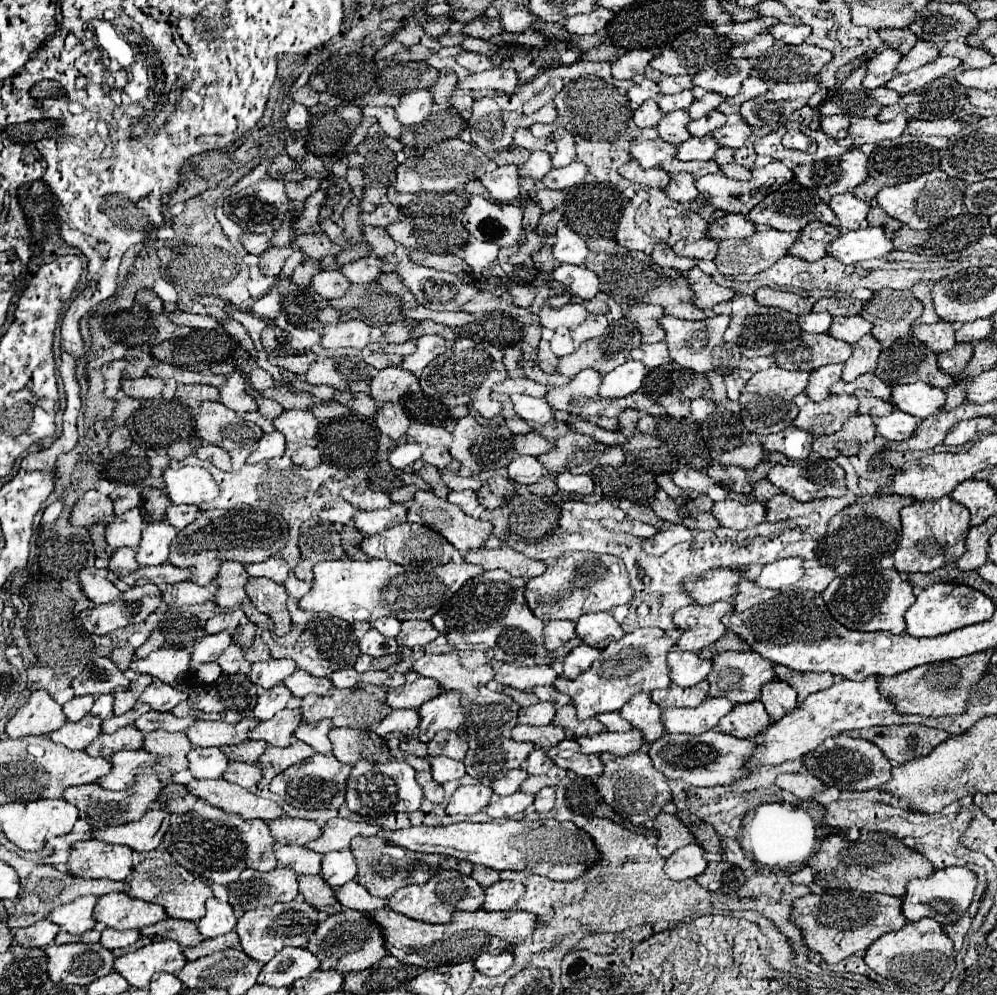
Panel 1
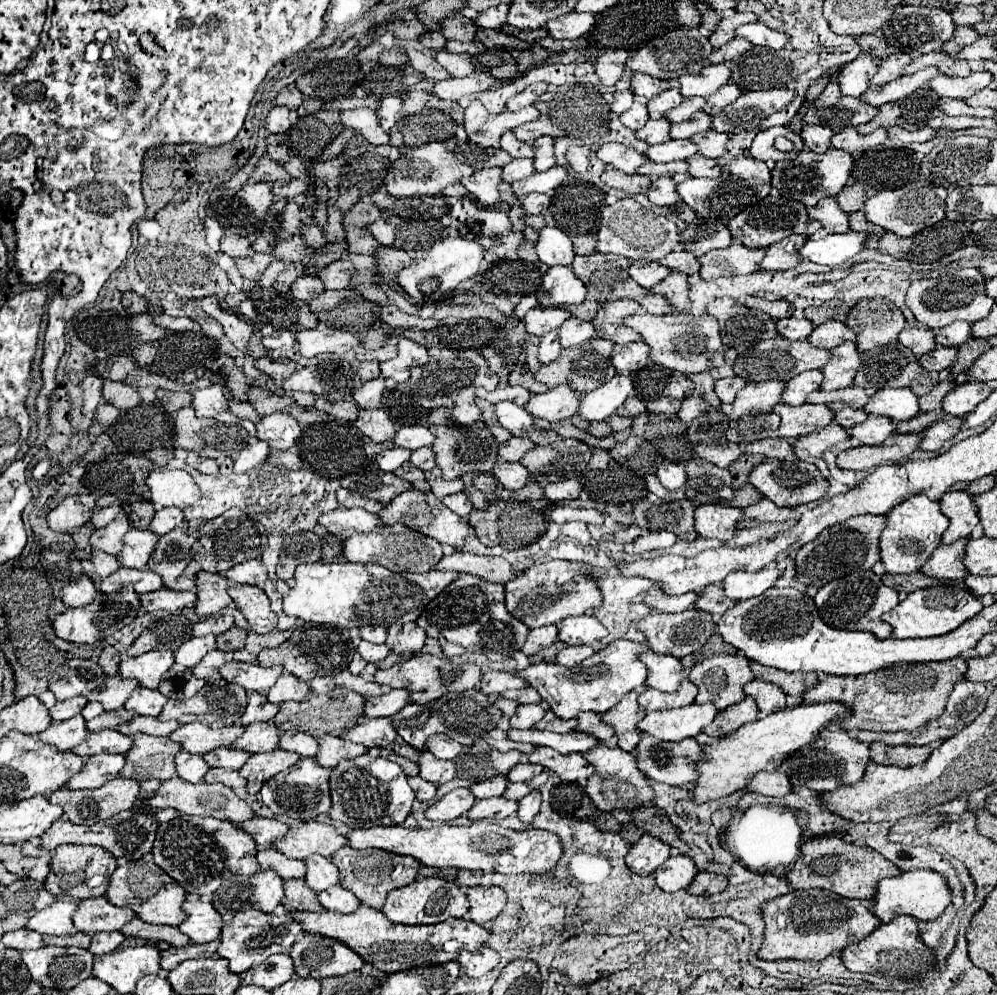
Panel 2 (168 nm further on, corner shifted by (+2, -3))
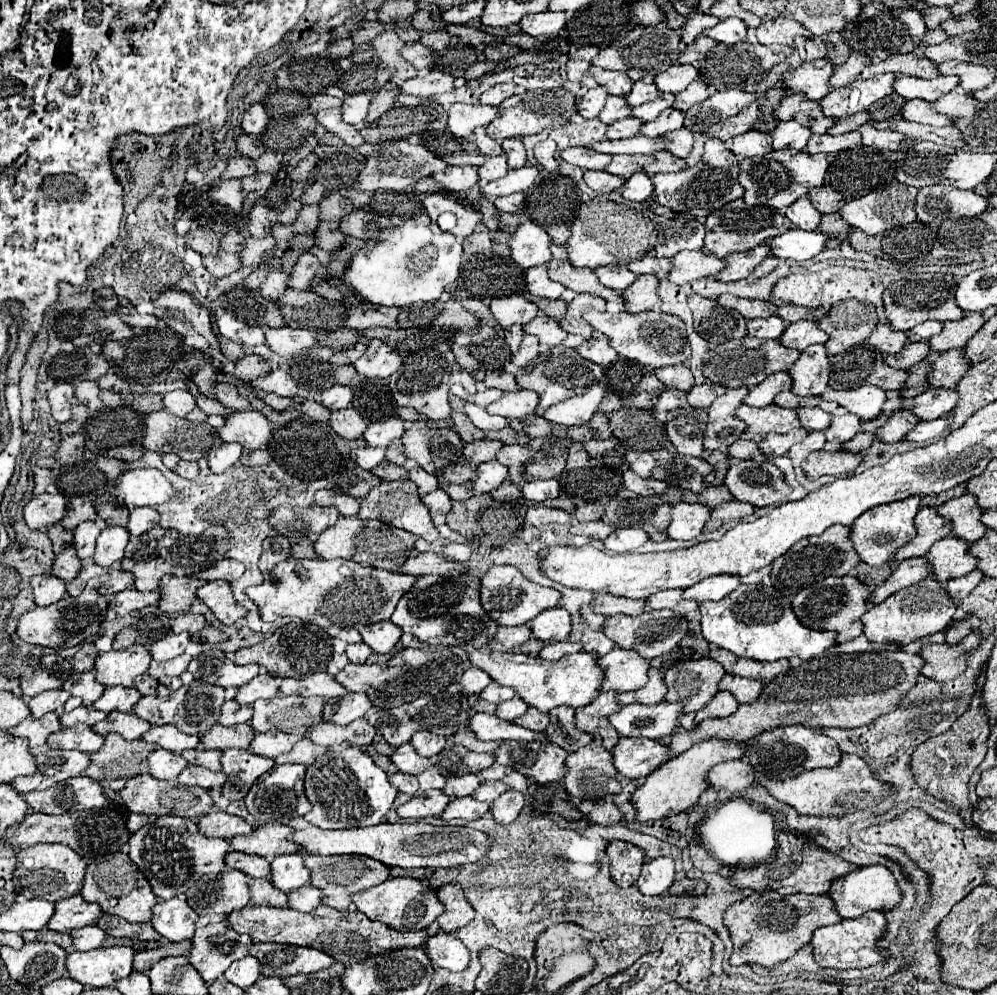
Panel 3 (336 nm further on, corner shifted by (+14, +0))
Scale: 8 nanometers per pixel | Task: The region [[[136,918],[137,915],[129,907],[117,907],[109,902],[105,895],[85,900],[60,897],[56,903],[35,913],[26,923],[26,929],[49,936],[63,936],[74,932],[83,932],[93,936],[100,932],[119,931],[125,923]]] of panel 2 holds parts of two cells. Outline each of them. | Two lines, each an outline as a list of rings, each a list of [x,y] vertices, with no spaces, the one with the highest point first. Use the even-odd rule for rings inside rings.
[[[102,895],[80,900],[73,923],[76,932],[93,936],[100,932],[119,931],[125,923],[136,918],[137,915],[129,907],[117,907]]]
[[[58,898],[46,909],[35,913],[26,923],[26,929],[49,936],[63,936],[76,932],[73,915],[80,905],[80,900]]]

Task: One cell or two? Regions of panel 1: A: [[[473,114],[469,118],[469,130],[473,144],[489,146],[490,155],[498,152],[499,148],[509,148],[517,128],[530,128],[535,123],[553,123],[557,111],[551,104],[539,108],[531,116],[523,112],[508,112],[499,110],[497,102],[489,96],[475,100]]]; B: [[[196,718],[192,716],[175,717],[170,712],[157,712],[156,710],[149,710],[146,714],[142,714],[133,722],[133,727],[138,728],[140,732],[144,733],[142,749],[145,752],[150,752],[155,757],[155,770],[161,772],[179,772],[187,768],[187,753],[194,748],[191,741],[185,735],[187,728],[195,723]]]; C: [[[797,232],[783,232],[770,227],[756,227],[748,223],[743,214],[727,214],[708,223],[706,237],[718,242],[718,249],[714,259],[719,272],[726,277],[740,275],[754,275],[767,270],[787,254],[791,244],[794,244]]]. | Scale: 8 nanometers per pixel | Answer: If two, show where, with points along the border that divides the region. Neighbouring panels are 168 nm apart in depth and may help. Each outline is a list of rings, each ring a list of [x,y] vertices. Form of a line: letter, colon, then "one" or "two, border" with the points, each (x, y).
A: one
B: two, border (144, 733), (158, 728), (171, 732), (180, 730), (184, 733)
C: two, border (759, 228), (746, 237), (725, 238), (718, 242)

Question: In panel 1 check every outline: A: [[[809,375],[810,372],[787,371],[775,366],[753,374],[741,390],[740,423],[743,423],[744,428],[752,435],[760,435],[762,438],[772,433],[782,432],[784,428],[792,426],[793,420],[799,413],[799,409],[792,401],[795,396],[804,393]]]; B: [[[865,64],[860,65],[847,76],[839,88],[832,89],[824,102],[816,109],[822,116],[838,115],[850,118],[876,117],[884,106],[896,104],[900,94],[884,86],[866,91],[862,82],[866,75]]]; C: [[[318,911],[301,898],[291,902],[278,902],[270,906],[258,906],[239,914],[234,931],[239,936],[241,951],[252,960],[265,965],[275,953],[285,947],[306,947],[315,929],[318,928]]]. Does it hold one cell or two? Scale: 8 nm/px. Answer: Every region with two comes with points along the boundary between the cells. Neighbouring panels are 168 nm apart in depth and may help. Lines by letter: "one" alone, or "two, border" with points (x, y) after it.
A: one
B: one
C: one

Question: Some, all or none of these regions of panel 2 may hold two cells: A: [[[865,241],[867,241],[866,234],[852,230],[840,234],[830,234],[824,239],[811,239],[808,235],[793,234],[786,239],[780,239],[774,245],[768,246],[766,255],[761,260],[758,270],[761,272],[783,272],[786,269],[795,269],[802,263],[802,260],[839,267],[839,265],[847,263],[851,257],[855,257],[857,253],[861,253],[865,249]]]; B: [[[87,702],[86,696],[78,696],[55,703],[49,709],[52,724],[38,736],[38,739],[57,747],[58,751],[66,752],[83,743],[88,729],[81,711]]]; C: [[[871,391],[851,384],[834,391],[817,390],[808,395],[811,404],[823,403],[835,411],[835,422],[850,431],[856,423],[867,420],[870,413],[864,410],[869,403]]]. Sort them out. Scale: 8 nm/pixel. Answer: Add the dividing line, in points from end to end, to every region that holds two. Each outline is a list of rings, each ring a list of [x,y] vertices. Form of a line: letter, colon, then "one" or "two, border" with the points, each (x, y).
A: two, border (808, 236), (797, 252), (802, 259)
B: two, border (80, 714), (66, 718), (52, 722)
C: two, border (829, 405), (833, 401), (841, 400), (853, 406), (863, 408)

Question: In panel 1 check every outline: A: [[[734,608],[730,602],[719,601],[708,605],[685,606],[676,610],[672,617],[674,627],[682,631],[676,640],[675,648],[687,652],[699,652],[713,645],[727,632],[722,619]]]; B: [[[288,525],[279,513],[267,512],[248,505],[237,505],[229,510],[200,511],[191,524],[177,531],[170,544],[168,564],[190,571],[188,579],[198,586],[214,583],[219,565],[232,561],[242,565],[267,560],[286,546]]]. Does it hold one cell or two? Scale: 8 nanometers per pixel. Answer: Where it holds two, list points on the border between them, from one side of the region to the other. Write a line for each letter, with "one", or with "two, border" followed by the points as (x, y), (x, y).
A: one
B: one

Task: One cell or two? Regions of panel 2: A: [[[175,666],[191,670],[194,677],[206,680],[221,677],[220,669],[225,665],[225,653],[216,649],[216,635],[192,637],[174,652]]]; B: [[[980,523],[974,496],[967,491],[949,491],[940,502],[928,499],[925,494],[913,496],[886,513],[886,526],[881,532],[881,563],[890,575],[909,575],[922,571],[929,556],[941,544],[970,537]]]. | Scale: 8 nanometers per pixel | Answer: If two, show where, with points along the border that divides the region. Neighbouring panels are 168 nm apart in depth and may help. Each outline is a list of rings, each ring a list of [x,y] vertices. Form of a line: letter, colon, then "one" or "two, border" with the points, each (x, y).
A: two, border (215, 649), (210, 650), (192, 667), (192, 670)
B: two, border (940, 502), (940, 510), (949, 519), (948, 525), (941, 535), (942, 543)

